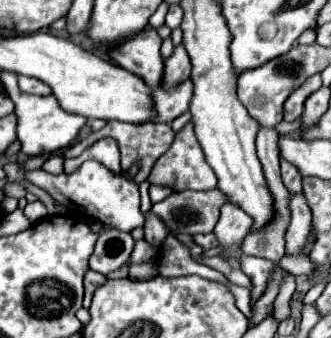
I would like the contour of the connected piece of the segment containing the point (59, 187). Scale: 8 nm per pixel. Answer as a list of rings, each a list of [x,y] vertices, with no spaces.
[[[88,160],[84,162],[74,174],[48,174],[44,170],[34,170],[26,174],[26,180],[36,184],[38,188],[46,190],[54,200],[58,200],[64,206],[76,208],[86,216],[98,218],[104,226],[112,226],[122,232],[132,232],[136,228],[144,228],[144,214],[140,212],[140,194],[138,186],[128,180],[126,174],[114,176],[108,168],[102,164]]]

